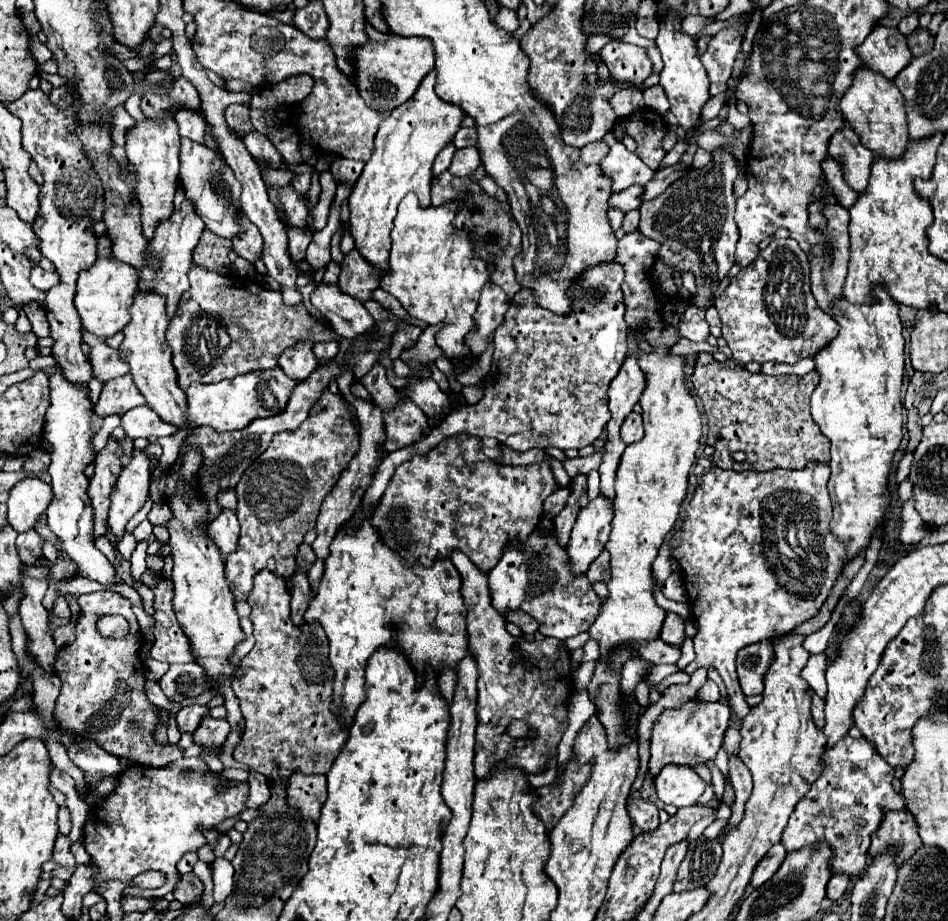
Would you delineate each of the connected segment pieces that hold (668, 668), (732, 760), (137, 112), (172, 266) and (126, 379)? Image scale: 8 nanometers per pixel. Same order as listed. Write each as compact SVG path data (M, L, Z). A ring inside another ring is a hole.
M659 664L651 667L651 673L645 677L646 682L660 683L665 677L680 671L675 664Z
M737 755L729 757L729 779L731 779L733 789L735 789L735 803L731 805L733 813L731 813L731 817L727 821L727 827L719 835L721 843L725 841L727 831L731 831L743 819L743 807L745 807L745 801L749 799L749 795L751 795L751 789L753 789L753 781L751 781L749 769L745 767L745 763Z
M133 95L129 101L127 101L127 105L125 105L125 109L135 117L135 121L143 121L145 120L145 115L142 114L141 109L139 109L139 103L141 103L141 97L139 95Z
M179 185L177 195L175 195L175 211L173 211L173 215L169 219L163 219L157 225L155 237L151 239L151 245L149 245L153 255L157 255L161 259L161 267L159 269L155 269L153 265L145 267L141 271L141 283L139 283L141 289L157 291L157 293L167 297L167 313L169 313L169 317L177 309L177 301L179 301L181 293L189 289L187 273L189 273L189 269L193 265L191 253L193 253L203 229L205 229L205 225L201 223L201 219L197 219L197 215L193 215L193 207L189 207L189 199L185 199L185 191L181 191L181 185Z
M121 375L117 379L111 379L109 383L103 385L101 397L95 405L95 413L99 417L107 417L113 413L123 415L125 411L143 405L145 399L139 393L139 389L135 387L131 375Z

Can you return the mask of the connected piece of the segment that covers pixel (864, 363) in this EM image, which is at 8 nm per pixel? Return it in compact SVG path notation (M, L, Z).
M873 287L873 301L869 305L853 305L843 295L833 301L833 309L841 311L835 321L841 325L839 335L825 345L815 355L815 365L821 375L813 395L811 395L811 415L819 425L821 433L831 441L831 479L829 479L829 495L833 503L833 523L831 531L837 539L847 543L847 557L853 559L861 549L865 549L871 541L873 529L885 521L885 511L889 507L887 495L887 475L891 467L891 459L895 449L901 443L901 381L903 381L903 365L905 365L905 341L901 337L901 319L899 305L889 299L885 287Z

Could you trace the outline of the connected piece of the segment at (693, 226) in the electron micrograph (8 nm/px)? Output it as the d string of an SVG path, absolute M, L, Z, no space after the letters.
M725 147L711 151L711 161L695 169L691 167L681 179L671 183L659 197L639 207L639 231L659 241L659 259L675 271L691 271L697 279L697 307L707 309L715 287L725 279L735 263L735 243L739 239L733 219L737 195L733 183L737 179L737 159Z

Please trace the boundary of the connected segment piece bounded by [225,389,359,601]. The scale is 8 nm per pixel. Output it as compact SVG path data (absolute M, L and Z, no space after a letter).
M325 389L317 405L311 407L309 417L297 429L277 433L269 449L241 475L237 485L241 537L235 553L225 559L227 579L231 581L231 591L237 601L247 601L251 581L255 573L265 567L265 561L275 559L275 573L281 577L293 573L303 535L315 527L325 495L333 489L341 471L357 453L357 447L359 429L353 423L349 405L341 395L333 395Z

